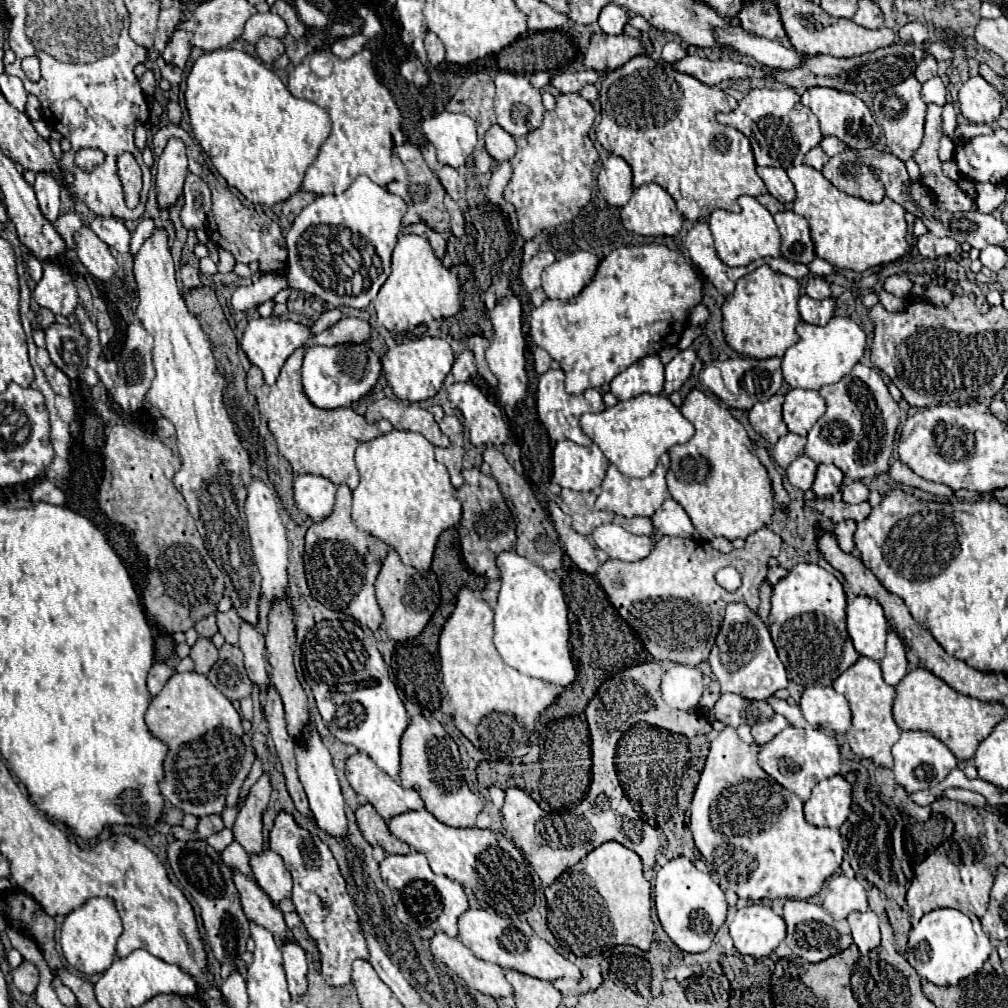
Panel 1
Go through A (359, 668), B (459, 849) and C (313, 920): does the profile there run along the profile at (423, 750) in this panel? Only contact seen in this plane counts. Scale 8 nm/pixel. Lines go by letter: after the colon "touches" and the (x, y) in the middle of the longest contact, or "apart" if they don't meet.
A: touches (399, 748)
B: touches (445, 823)
C: apart

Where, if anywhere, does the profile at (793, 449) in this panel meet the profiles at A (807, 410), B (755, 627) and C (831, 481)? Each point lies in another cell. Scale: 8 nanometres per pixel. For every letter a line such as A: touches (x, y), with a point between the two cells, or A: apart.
A: touches (797, 433)
B: apart
C: apart

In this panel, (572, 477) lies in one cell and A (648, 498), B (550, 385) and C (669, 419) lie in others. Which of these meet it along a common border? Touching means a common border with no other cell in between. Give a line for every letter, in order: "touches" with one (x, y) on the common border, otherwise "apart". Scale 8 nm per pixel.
A: touches (604, 474)
B: touches (574, 442)
C: touches (601, 451)

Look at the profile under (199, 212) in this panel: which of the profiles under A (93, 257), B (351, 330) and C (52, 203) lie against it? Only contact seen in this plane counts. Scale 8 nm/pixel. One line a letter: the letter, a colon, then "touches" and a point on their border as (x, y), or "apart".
A: apart
B: apart
C: apart

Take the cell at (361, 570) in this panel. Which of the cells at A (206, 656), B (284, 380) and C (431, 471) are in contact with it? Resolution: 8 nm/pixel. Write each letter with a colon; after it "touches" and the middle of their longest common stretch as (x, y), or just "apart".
A: apart
B: touches (346, 485)
C: touches (361, 528)

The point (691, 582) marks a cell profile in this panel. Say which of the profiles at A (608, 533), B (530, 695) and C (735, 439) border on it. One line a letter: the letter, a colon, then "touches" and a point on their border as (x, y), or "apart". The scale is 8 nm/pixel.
A: touches (634, 561)
B: apart
C: touches (756, 530)

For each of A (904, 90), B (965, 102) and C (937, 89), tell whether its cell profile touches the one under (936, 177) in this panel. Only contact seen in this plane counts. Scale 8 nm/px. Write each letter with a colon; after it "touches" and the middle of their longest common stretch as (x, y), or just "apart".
A: touches (923, 133)
B: apart
C: touches (935, 103)

